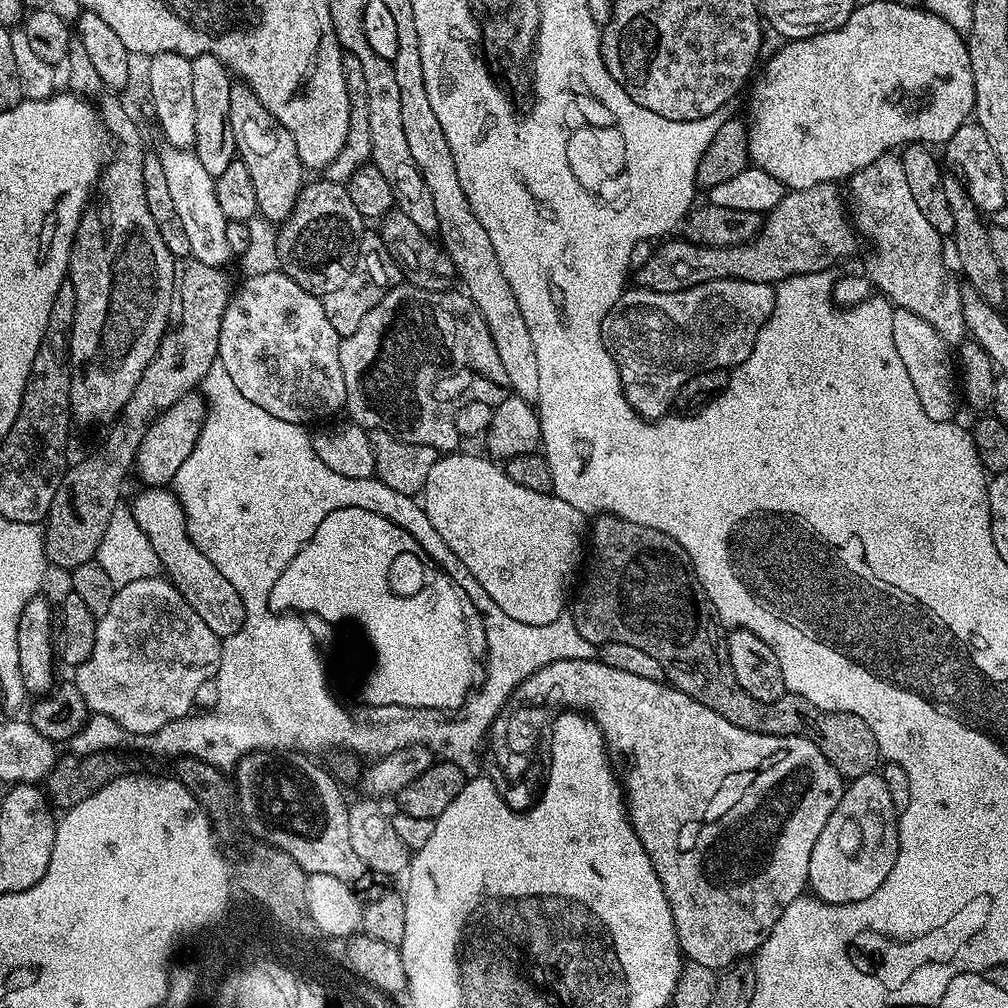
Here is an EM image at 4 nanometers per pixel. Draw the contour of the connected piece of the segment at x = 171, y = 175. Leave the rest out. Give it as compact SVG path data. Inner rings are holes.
M162 147L158 152L162 170L166 173L166 183L174 202L174 214L186 229L186 239L190 241L190 256L200 260L207 268L218 268L227 265L227 260L234 256L230 242L226 242L228 219L218 206L216 181L198 162L195 151L186 148Z

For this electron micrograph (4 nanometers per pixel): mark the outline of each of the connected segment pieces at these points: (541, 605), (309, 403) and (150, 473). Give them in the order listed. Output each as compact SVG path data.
M444 454L437 459L430 478L424 483L422 507L434 530L438 530L440 540L454 550L466 570L474 574L478 586L482 586L510 618L530 626L546 626L565 615L564 599L568 596L580 551L586 548L586 538L580 535L580 518L585 513L574 510L570 502L562 502L562 498L552 492L535 492L518 486L495 459L461 454Z
M283 270L276 272L260 272L257 276L252 276L240 289L235 289L234 295L229 299L226 310L222 314L222 330L218 334L218 362L226 366L226 371L230 373L230 378L234 386L254 406L262 406L266 414L274 414L274 418L282 418L282 422L294 422L301 426L311 425L311 420L327 421L327 416L332 416L336 411L343 409L346 405L346 378L342 378L342 362L340 361L341 336L336 333L334 326L330 326L330 318L326 318L324 301L321 297L315 296L313 292L302 290L294 278L287 276Z
M199 391L187 392L170 406L156 421L149 426L142 438L142 446L138 446L135 475L140 475L141 485L144 486L168 486L178 474L182 462L190 458L190 450L194 450L194 444L198 442L198 434L202 434L204 419L208 413L208 405Z

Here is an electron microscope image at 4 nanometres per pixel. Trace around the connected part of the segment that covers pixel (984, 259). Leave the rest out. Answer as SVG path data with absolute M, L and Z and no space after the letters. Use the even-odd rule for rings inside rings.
M945 175L942 190L946 190L946 202L950 202L950 214L954 214L954 241L956 240L956 256L960 259L959 271L962 276L964 271L963 279L969 287L973 288L987 304L999 309L1004 300L1006 274L1000 268L998 258L994 258L994 250L990 247L989 225L984 224L985 217L974 206L959 175Z

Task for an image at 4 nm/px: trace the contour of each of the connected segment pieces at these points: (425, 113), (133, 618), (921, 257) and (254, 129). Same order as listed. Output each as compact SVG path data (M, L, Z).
M418 32L398 36L398 54L394 54L391 62L398 82L402 130L406 130L410 158L434 197L434 211L438 213L440 223L438 239L456 268L459 283L465 284L466 295L472 299L474 306L478 306L482 318L486 318L486 326L490 326L490 338L494 338L498 358L506 369L509 389L523 400L539 401L538 354L534 354L534 338L530 338L530 329L526 326L526 318L522 318L518 298L514 298L514 290L510 290L510 282L506 282L506 274L502 274L502 265L498 262L498 254L494 254L490 234L486 234L482 222L478 222L470 202L466 202L462 181L458 179L458 166L454 166L454 154L450 154L450 142L446 142L446 134L442 134L442 126L426 94Z
M157 574L150 578L142 578L135 582L123 584L117 589L113 601L110 602L109 609L97 619L94 648L91 650L90 658L75 667L76 676L73 676L72 682L78 686L79 693L82 694L82 698L91 713L106 715L114 719L129 735L145 736L154 734L162 726L166 726L168 722L191 713L191 710L195 707L198 687L202 686L203 682L213 679L216 675L221 658L221 646L221 637L214 634L210 626L207 626L206 622L202 621L202 617L186 602L186 598L180 590L167 577Z
M889 154L870 162L870 166L850 177L846 187L852 191L850 204L854 209L855 223L872 243L866 275L873 289L891 300L896 308L905 308L924 318L947 345L965 343L961 281L955 271L952 273L944 265L945 241L940 232L926 222L922 210L918 210L918 202L914 202L914 194L910 192L900 156Z
M243 82L233 83L230 90L230 118L228 121L230 130L234 130L236 155L250 170L250 180L254 182L254 194L259 215L261 217L264 215L268 220L277 220L277 222L287 220L298 202L300 189L306 183L306 177L304 177L306 169L298 158L298 146L294 146L294 138L272 117L270 110L266 110L266 106L262 106L262 102L254 94L252 87Z

